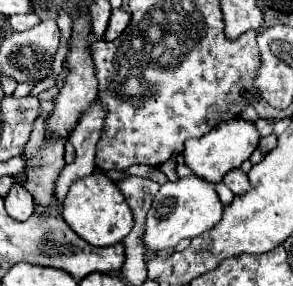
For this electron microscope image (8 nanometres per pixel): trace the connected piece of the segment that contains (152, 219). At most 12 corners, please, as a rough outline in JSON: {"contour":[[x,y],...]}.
{"contour":[[168,181],[146,217],[142,245],[174,249],[216,225],[214,185]]}

